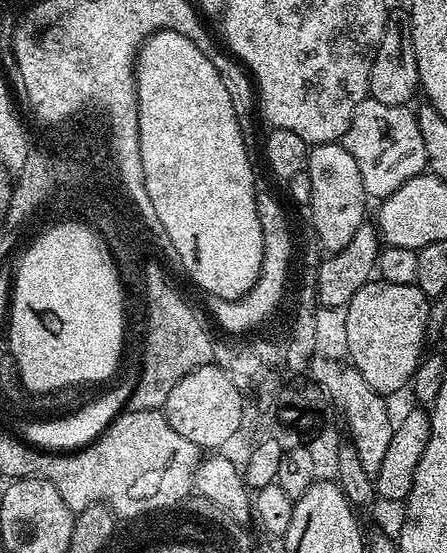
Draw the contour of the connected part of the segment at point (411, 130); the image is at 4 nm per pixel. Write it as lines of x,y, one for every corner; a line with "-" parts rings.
373,99
362,100
353,110
349,130
343,135
342,145
353,154
357,162
357,170
361,170
361,182
365,186
368,197
382,198
390,192
395,192
409,178
424,175
427,168
427,155
425,154
425,141
421,138
421,126
417,126
415,112
407,106
385,106
385,102

